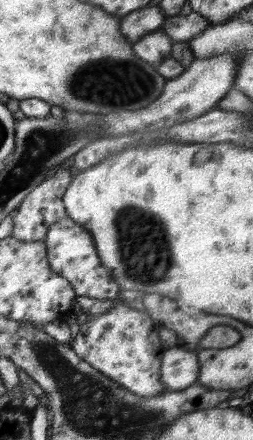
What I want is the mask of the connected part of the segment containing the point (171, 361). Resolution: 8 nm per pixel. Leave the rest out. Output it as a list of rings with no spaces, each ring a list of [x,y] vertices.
[[[167,348],[161,359],[161,382],[168,391],[180,391],[196,383],[200,364],[196,352]]]

